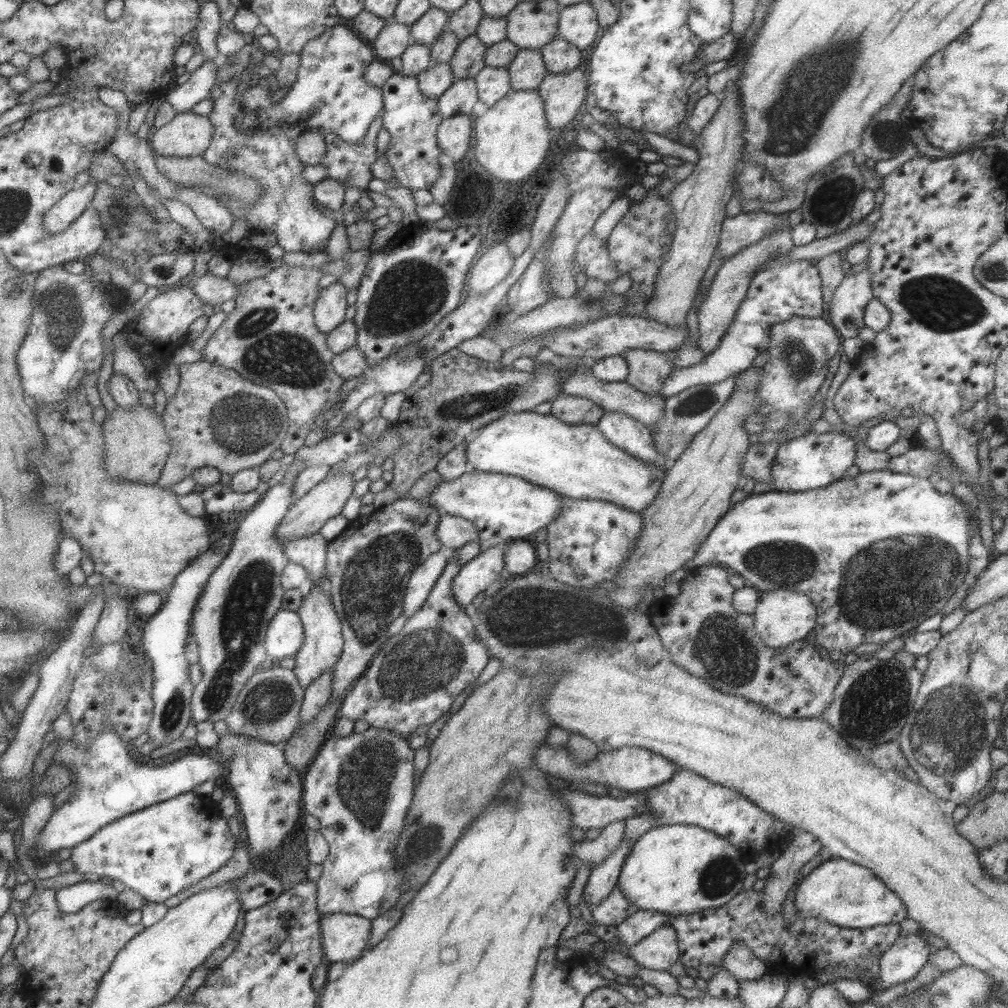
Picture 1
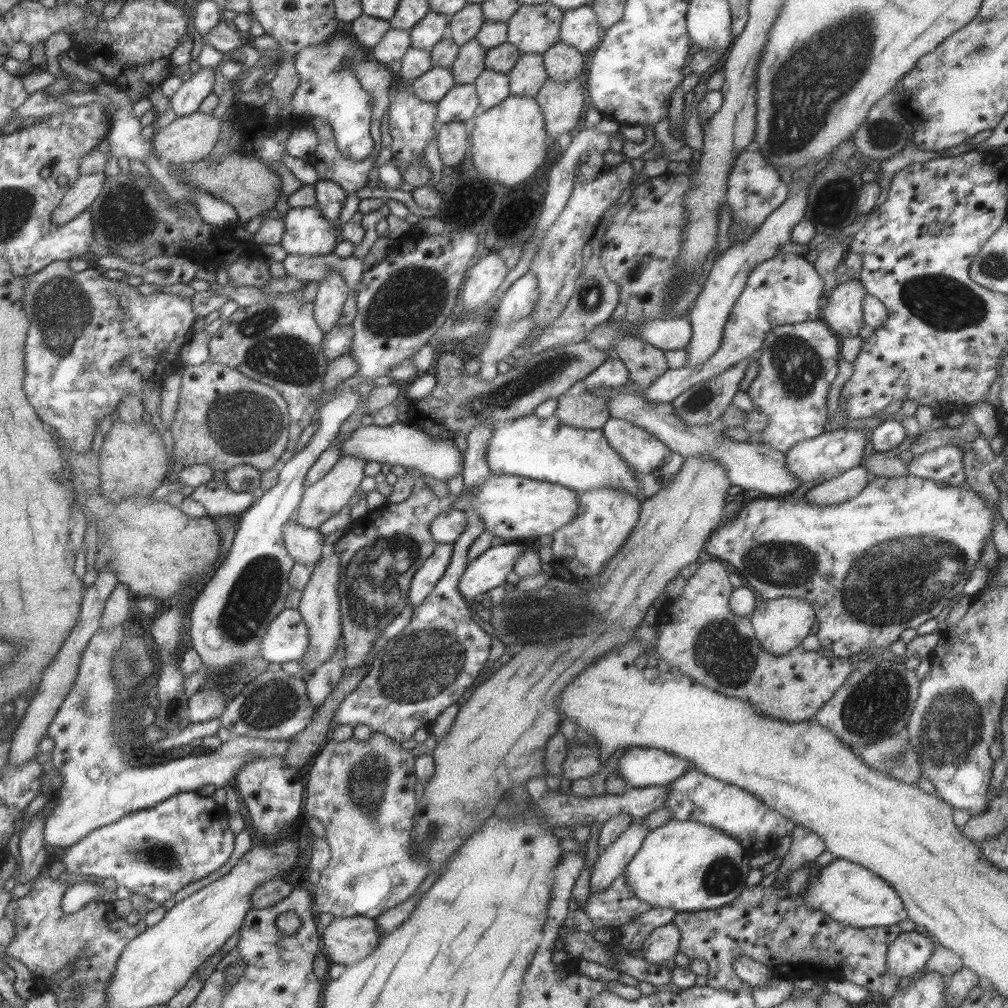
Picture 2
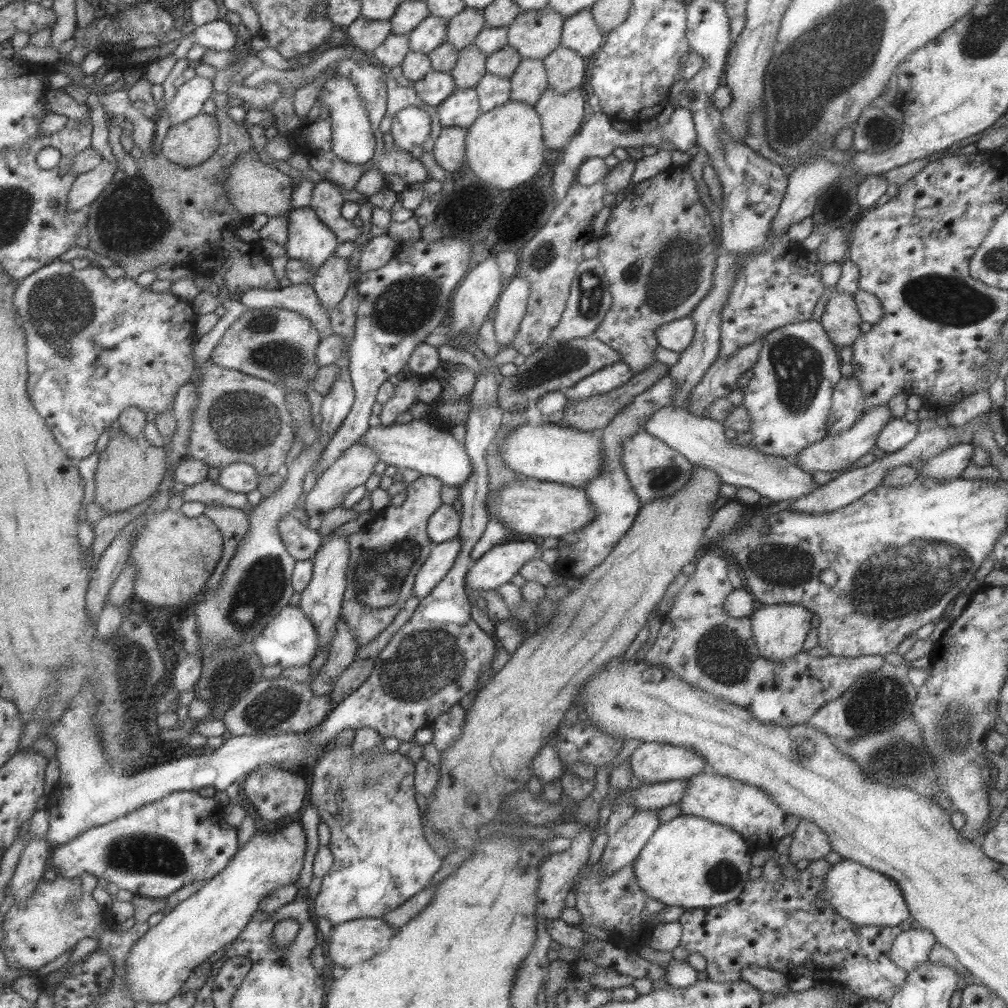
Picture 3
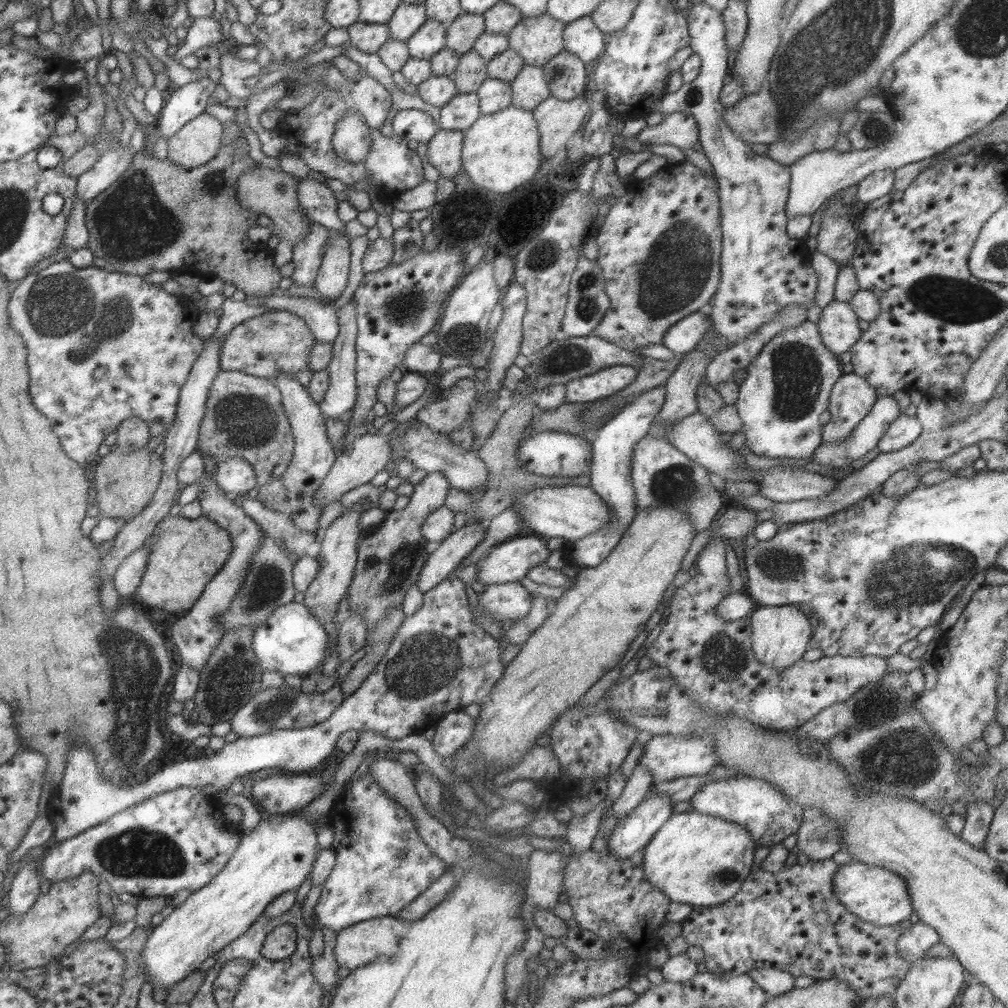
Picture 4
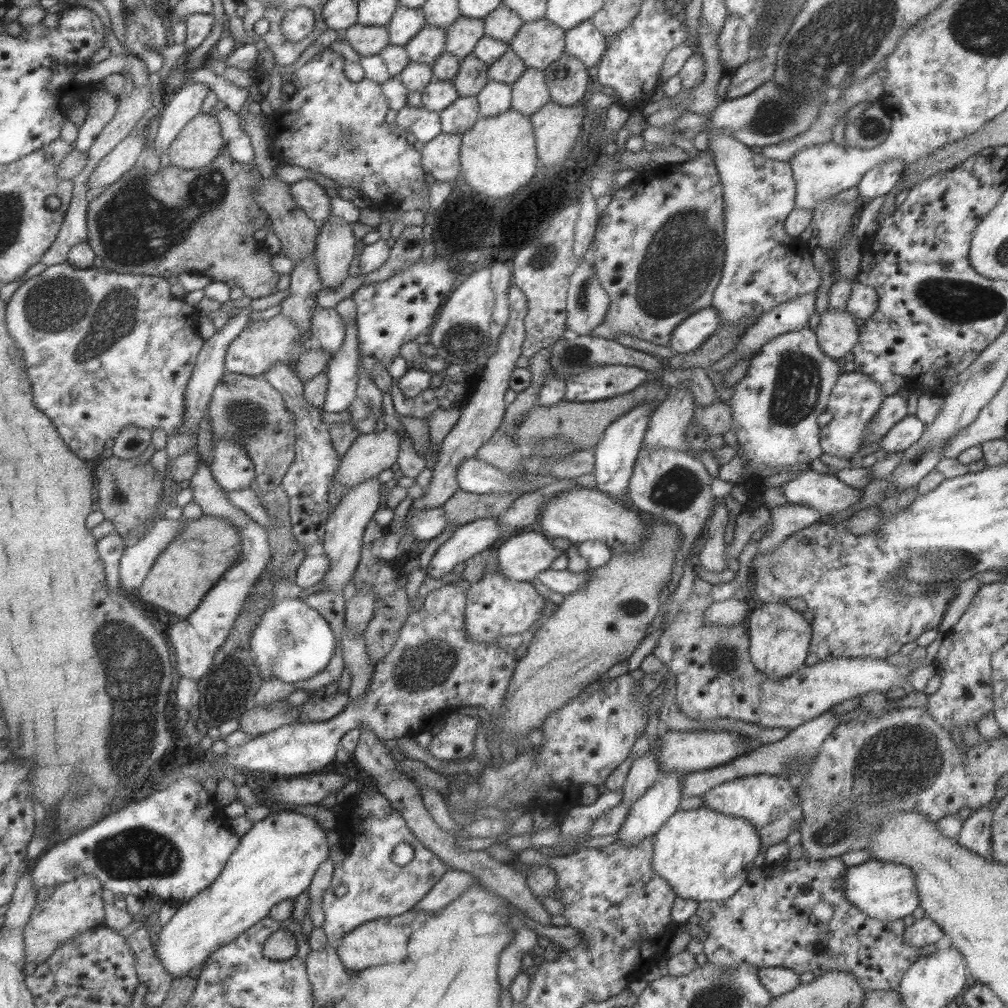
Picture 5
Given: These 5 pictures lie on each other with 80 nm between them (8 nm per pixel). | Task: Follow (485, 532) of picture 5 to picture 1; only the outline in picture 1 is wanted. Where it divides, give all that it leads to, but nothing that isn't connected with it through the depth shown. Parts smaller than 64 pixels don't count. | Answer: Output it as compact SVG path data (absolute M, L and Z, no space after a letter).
M441 546L439 551L427 557L423 564L417 566L409 575L402 600L402 613L406 619L409 619L425 603L433 584L448 561L450 552L451 550Z

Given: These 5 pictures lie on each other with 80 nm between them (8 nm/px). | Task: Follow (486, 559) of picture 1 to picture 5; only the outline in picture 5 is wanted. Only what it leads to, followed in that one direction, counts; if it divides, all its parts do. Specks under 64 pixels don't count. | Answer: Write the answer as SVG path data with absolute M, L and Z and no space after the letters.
M539 530L511 535L497 543L497 569L509 581L533 581L561 554Z

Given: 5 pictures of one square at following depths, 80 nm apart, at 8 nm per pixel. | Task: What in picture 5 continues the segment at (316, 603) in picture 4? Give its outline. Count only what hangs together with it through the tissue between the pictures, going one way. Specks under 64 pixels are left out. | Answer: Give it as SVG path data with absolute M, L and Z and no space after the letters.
M377 476L361 481L359 484L347 489L340 501L331 509L326 518L322 548L325 557L329 558L329 570L323 576L323 590L337 594L349 582L351 575L357 569L360 560L360 548L362 547L361 536L365 530L365 524L372 518L373 513L379 506L379 487L381 483Z

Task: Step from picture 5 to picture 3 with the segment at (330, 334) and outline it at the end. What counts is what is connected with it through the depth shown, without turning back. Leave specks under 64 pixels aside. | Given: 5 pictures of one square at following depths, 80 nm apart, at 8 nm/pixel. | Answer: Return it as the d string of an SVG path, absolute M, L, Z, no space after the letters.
M308 283L289 284L279 289L250 288L240 292L239 302L249 310L263 307L286 308L306 316L320 336L329 331L329 312L318 303L313 287Z

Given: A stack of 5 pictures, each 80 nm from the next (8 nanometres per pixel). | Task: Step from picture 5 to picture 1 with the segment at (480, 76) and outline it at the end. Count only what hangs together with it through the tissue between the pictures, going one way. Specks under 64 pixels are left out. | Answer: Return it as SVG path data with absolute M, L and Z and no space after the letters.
M475 35L461 39L448 62L454 79L474 79L479 70L486 65L484 63L485 49L486 44L483 44Z

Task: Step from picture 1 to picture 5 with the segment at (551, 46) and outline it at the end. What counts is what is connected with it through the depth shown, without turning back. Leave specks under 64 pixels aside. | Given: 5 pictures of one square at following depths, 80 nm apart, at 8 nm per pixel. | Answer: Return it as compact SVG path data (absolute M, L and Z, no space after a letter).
M565 52L551 61L543 70L550 101L565 108L583 102L583 93L589 81L585 68L579 59Z

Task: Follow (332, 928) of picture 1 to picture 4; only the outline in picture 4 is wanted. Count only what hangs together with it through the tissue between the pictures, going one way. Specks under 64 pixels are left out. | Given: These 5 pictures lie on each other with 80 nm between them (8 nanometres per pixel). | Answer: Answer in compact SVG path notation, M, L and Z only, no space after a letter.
M394 915L384 917L375 917L369 920L347 925L336 932L333 945L333 956L338 966L342 966L351 970L357 968L375 959L381 955L388 957L397 950L397 941L409 930L409 926L413 924L413 920L403 920L395 918Z

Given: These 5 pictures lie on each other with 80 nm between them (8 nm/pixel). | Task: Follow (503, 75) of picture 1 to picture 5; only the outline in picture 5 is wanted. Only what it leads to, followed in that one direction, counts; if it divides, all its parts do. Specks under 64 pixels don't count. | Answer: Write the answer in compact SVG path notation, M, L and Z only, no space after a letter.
M487 79L476 96L480 117L491 118L511 110L511 85Z

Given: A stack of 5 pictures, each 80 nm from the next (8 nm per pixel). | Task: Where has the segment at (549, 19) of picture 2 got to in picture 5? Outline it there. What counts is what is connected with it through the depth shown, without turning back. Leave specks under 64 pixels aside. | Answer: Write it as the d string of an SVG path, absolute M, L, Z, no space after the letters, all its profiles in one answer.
M545 17L522 21L508 46L521 58L526 68L543 71L564 53L564 30Z

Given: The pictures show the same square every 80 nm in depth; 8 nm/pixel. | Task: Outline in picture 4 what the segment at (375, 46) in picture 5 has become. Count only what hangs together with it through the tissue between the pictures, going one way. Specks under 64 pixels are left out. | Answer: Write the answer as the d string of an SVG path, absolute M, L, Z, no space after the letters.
M359 20L346 27L347 44L366 53L375 53L380 44L390 37L387 24L364 23Z

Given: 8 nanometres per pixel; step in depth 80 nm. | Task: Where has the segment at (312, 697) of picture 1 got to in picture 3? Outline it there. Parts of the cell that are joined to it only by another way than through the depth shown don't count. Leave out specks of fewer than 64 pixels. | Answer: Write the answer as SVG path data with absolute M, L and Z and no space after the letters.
M344 626L338 631L330 642L327 659L317 675L310 682L310 690L313 695L321 697L329 695L332 690L332 682L346 669L346 666L356 660L356 652L359 648L351 631Z

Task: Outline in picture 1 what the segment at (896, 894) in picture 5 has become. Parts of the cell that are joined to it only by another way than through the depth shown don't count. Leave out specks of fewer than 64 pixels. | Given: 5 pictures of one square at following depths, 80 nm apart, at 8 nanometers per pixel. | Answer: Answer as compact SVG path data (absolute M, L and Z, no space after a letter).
M829 857L821 861L794 886L793 904L803 916L817 916L841 928L864 929L899 923L906 917L902 900L868 868L850 860Z

